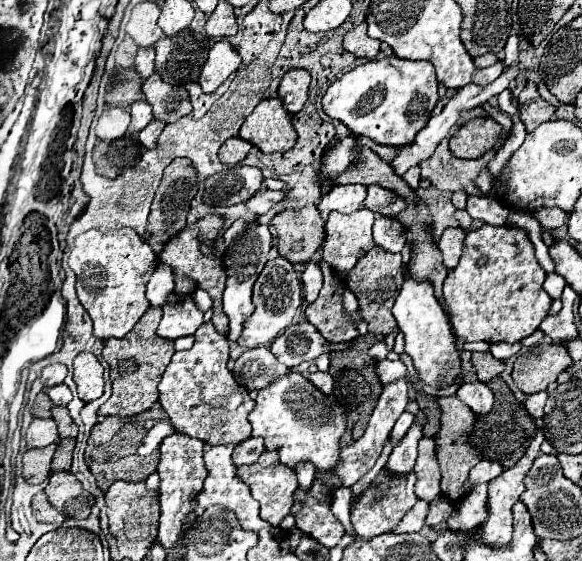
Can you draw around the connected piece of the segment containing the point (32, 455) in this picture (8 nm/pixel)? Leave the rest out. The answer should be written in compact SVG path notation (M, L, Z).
M49 444L47 448L33 448L23 454L23 478L29 484L41 484L49 478L55 446L57 444Z

